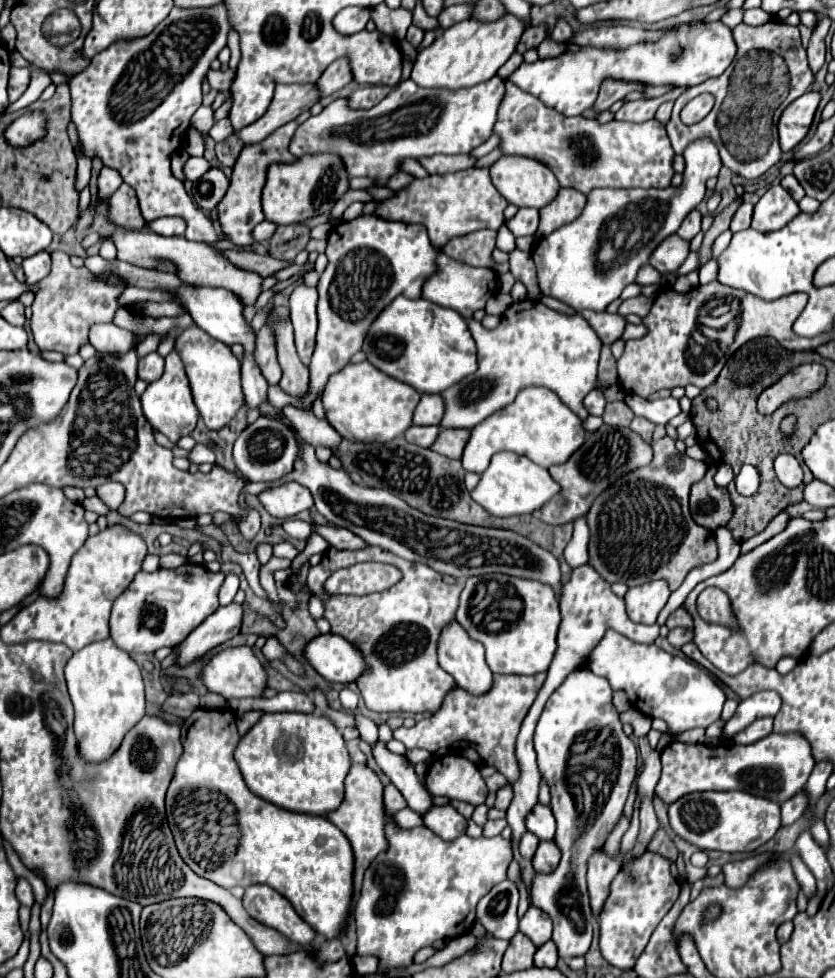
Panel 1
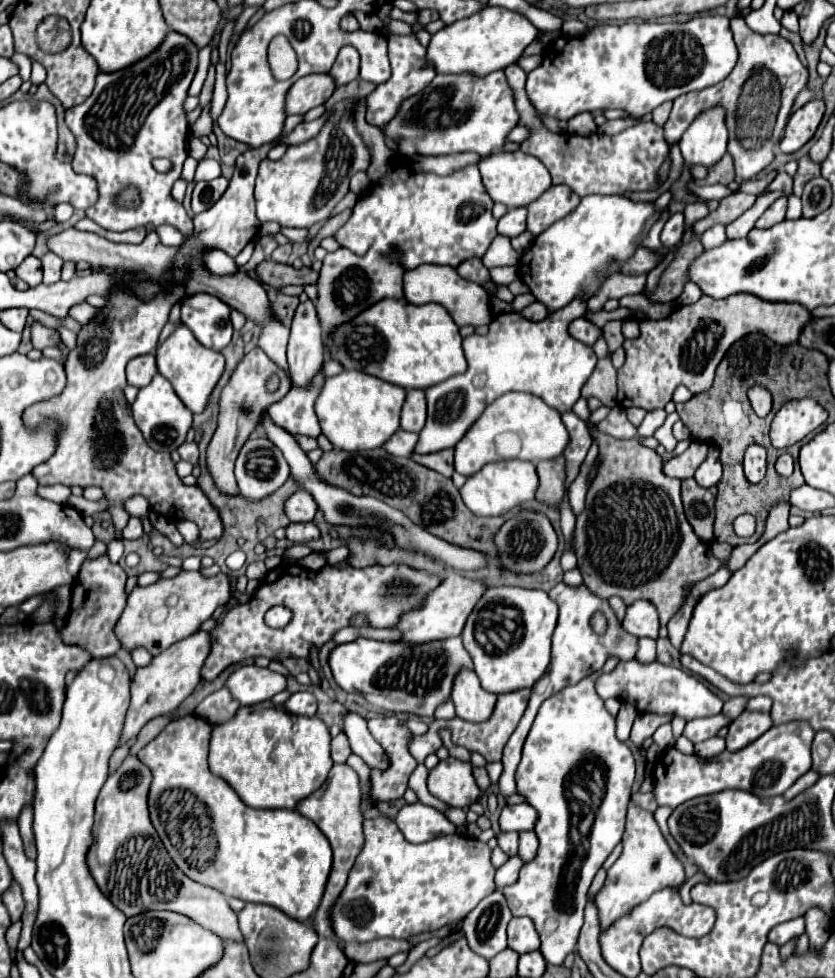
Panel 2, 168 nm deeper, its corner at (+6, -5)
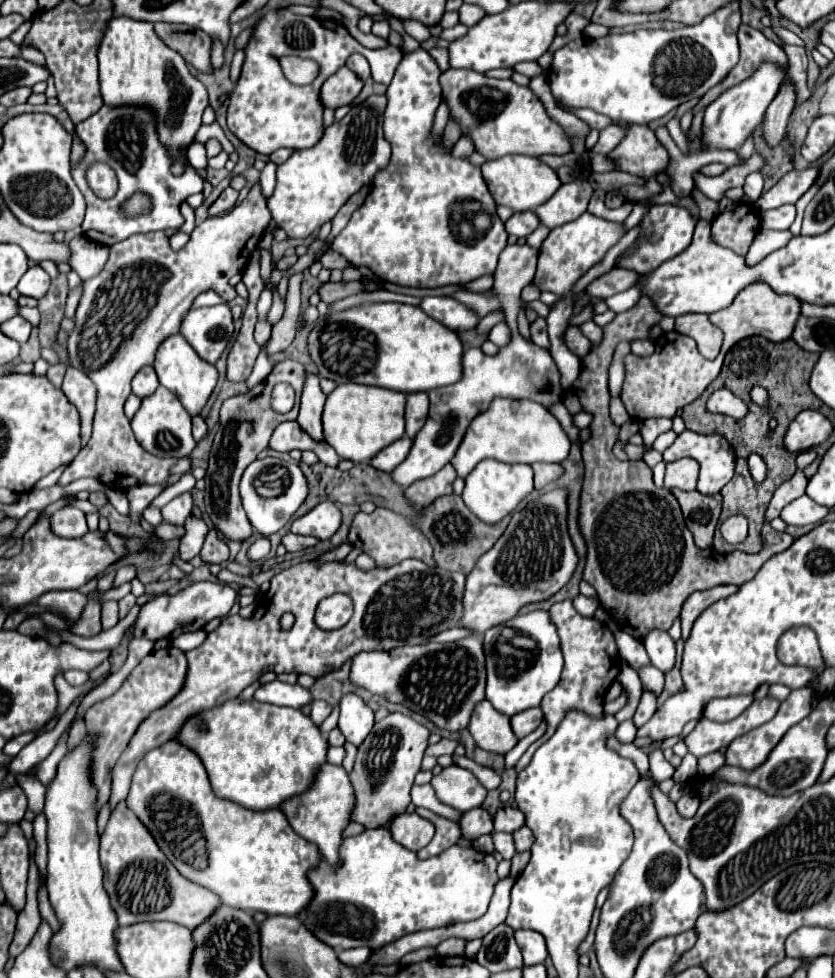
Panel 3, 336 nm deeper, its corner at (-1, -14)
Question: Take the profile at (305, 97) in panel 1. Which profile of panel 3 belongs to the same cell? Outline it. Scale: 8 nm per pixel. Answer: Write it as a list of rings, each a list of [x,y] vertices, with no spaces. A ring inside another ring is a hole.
[[[341,66],[321,88],[321,102],[327,108],[339,108],[351,104],[363,88],[363,80],[351,72],[347,66]]]

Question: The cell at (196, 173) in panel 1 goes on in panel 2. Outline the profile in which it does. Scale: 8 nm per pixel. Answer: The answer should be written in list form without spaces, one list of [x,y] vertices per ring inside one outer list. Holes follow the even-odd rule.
[[[200,159],[194,181],[208,181],[214,177],[220,177],[220,163],[214,159]]]

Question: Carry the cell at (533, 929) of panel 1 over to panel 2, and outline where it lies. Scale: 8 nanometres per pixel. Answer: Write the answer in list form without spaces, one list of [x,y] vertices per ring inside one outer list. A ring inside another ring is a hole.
[[[512,917],[508,923],[508,947],[518,953],[530,953],[540,947],[540,937],[530,917]]]

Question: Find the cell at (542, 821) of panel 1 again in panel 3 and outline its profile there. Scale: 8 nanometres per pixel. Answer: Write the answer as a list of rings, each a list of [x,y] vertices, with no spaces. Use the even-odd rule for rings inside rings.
[[[505,806],[495,812],[493,824],[495,824],[495,832],[515,832],[525,824],[525,816],[519,808]]]

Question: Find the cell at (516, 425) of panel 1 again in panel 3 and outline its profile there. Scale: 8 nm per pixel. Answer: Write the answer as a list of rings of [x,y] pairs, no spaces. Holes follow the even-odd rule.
[[[495,398],[493,404],[473,418],[465,438],[459,444],[451,464],[455,472],[465,478],[481,460],[495,458],[499,462],[563,462],[569,456],[571,440],[561,428],[559,420],[541,404],[533,400]]]

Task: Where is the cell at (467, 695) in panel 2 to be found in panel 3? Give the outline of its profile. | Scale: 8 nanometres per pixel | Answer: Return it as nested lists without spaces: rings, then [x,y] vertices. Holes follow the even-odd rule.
[[[489,700],[477,704],[469,722],[469,732],[481,750],[499,756],[505,756],[519,742],[519,738],[511,730],[509,718],[497,712],[489,704]]]

